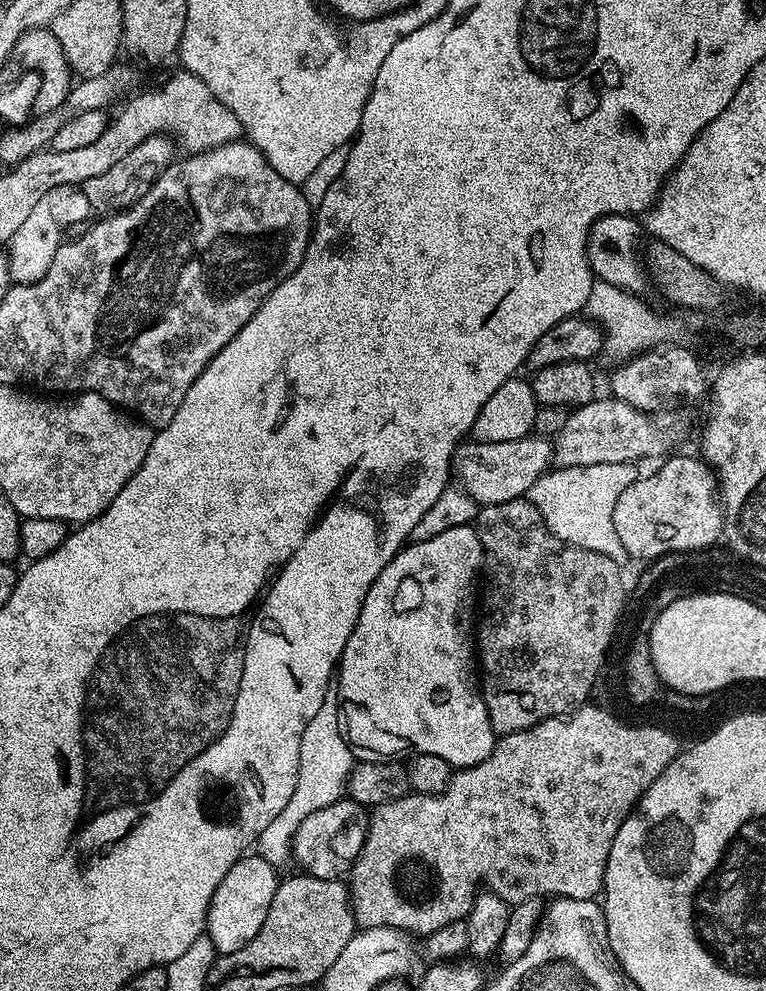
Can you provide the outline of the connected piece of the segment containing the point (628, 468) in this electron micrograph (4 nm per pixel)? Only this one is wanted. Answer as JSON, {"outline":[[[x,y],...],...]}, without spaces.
{"outline":[[[599,464],[598,466],[553,467],[534,482],[527,499],[542,514],[546,526],[560,540],[579,548],[606,554],[615,564],[623,565],[629,559],[628,551],[614,530],[614,506],[626,486],[638,479],[637,465]]]}

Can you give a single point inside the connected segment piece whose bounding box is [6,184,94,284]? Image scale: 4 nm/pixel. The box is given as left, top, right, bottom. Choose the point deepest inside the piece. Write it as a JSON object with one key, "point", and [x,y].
{"point":[31,250]}

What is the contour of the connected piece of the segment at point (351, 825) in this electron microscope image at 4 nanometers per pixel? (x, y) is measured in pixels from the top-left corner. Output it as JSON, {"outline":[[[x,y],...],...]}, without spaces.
{"outline":[[[347,798],[335,800],[322,810],[314,810],[292,839],[292,854],[295,863],[300,863],[305,873],[323,880],[335,880],[343,877],[358,858],[368,833],[369,809],[363,804]]]}

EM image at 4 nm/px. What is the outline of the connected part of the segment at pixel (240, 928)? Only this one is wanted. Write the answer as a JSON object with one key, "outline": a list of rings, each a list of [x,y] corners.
{"outline":[[[246,854],[227,871],[211,898],[205,931],[219,955],[236,953],[258,934],[280,881],[277,869],[259,854]]]}

